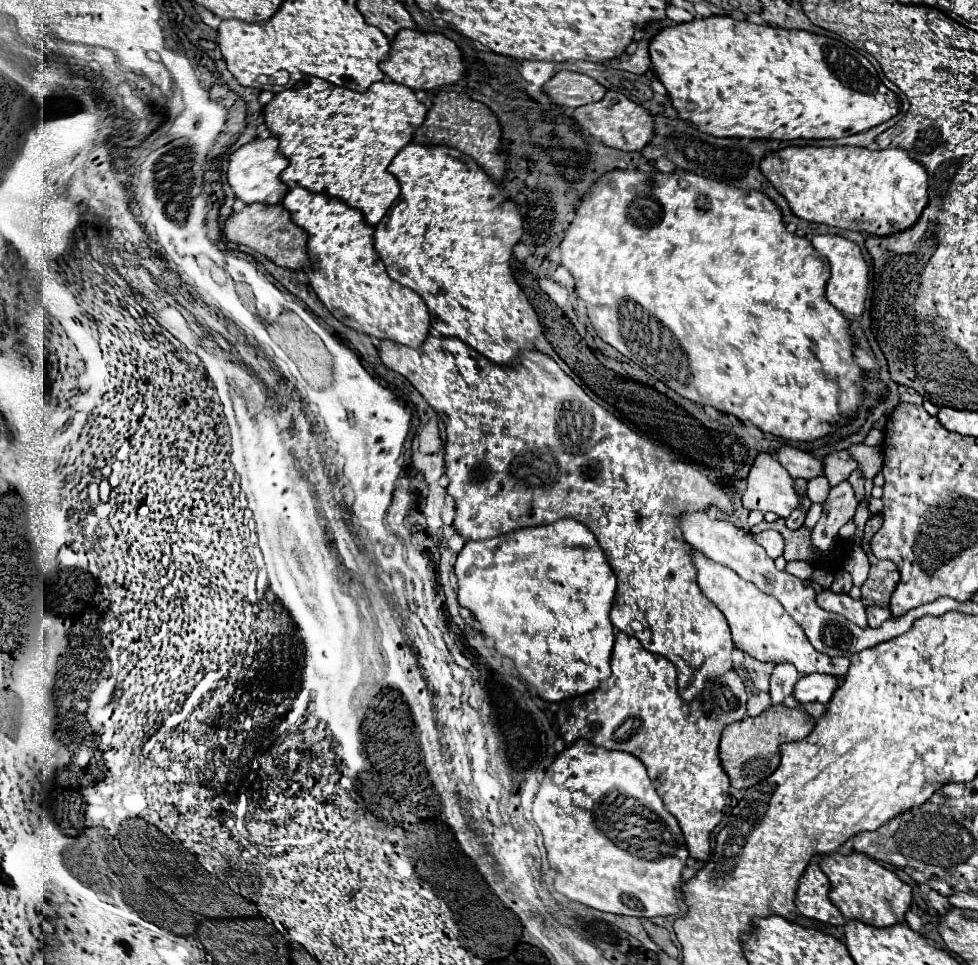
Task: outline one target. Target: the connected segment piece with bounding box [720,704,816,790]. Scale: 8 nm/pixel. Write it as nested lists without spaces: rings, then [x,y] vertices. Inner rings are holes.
[[[782,704],[770,706],[756,718],[746,716],[744,720],[730,724],[722,732],[722,740],[720,740],[720,760],[724,772],[730,778],[730,786],[736,790],[746,790],[768,778],[778,768],[780,762],[778,746],[784,742],[796,742],[806,738],[812,732],[814,724],[816,724],[814,718],[810,718],[806,712],[792,710]]]

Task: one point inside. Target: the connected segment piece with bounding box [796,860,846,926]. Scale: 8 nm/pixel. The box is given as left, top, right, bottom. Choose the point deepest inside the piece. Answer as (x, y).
(812, 900)

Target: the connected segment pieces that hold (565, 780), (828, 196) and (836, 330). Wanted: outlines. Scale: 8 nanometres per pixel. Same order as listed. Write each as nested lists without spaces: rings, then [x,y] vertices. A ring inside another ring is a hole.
[[[576,740],[558,754],[546,770],[532,818],[544,836],[548,864],[556,870],[554,888],[560,894],[612,914],[636,918],[680,914],[678,888],[688,860],[686,842],[676,818],[664,810],[662,798],[656,794],[644,764],[636,756],[628,752],[608,752],[590,742]]]
[[[786,146],[762,158],[762,174],[786,196],[796,216],[872,236],[888,236],[912,226],[928,204],[928,174],[902,148],[868,150],[860,146]]]
[[[656,168],[650,172],[612,170],[602,174],[590,192],[580,200],[574,220],[570,222],[566,236],[560,242],[560,252],[560,264],[566,266],[574,276],[576,294],[586,302],[588,318],[596,334],[680,396],[696,404],[708,404],[720,412],[734,414],[738,420],[750,420],[760,430],[794,442],[810,442],[831,435],[840,416],[852,416],[860,406],[862,388],[858,388],[856,382],[860,380],[862,368],[852,360],[854,346],[848,334],[848,320],[840,310],[832,308],[824,296],[830,266],[810,240],[786,230],[780,208],[764,192],[736,188],[714,178],[702,178],[690,170],[676,170],[666,174]]]

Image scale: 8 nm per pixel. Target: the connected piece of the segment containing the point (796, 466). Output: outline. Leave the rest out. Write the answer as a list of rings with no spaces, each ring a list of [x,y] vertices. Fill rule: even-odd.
[[[782,444],[776,452],[776,458],[782,462],[782,466],[790,472],[792,478],[814,478],[822,474],[822,462],[810,456],[804,450],[798,450],[790,444]]]

